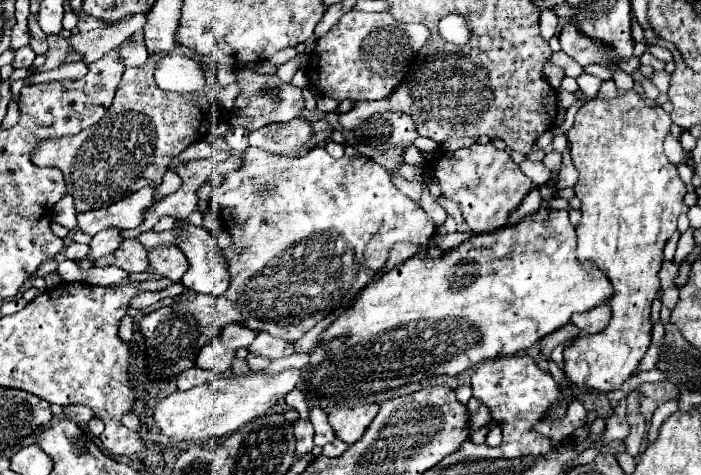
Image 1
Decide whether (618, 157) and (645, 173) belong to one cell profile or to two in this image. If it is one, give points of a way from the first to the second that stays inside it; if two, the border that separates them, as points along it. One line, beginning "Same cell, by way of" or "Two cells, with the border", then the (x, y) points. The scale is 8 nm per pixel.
Same cell, by way of (627, 170)

